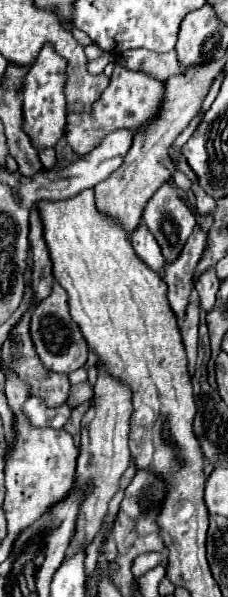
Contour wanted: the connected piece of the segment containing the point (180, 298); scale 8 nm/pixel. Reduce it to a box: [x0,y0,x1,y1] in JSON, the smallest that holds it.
[162,225,206,319]

